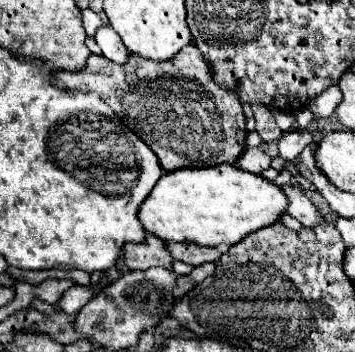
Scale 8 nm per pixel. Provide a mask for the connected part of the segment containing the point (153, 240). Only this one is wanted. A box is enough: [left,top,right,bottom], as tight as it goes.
[124,234,174,270]

